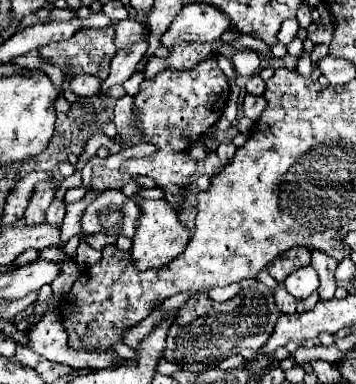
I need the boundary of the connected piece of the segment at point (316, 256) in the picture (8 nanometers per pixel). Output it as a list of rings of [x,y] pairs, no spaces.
[[[315,250],[313,252],[313,260],[311,260],[311,266],[315,268],[315,272],[319,274],[321,278],[321,286],[319,286],[319,296],[323,300],[331,300],[333,298],[333,292],[337,288],[337,282],[335,282],[335,268],[337,268],[337,260],[333,260],[331,256],[327,256],[325,252],[319,252]]]

